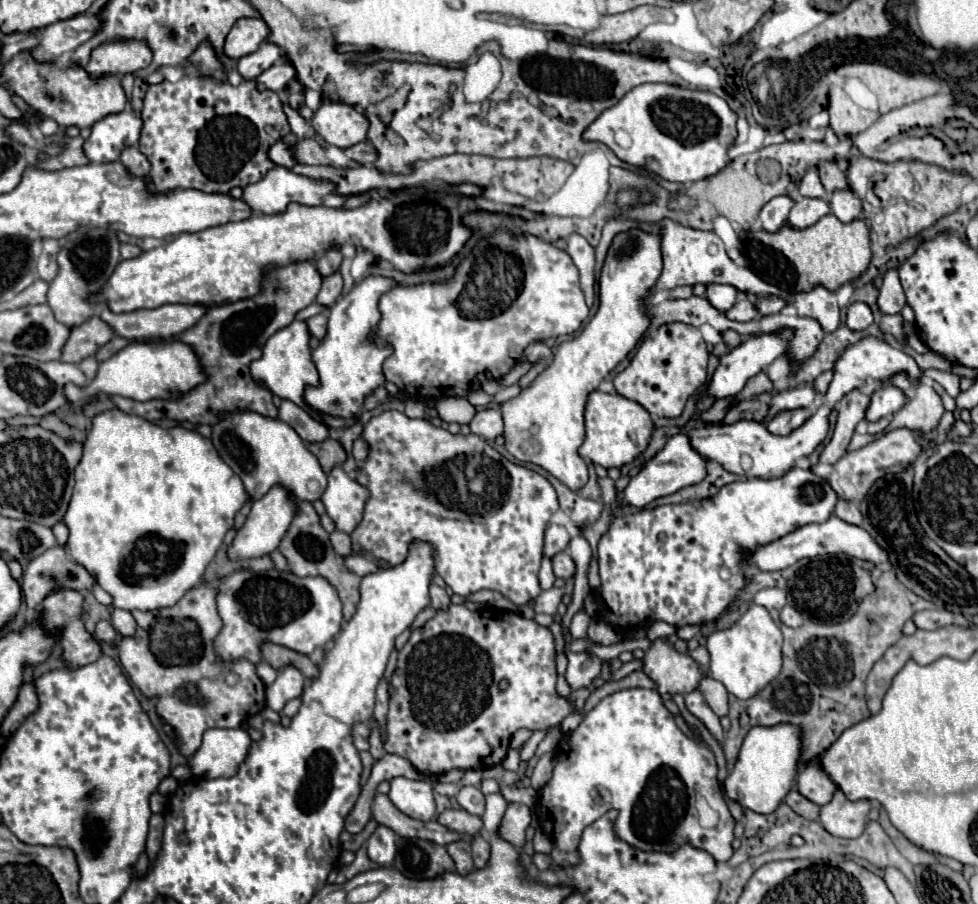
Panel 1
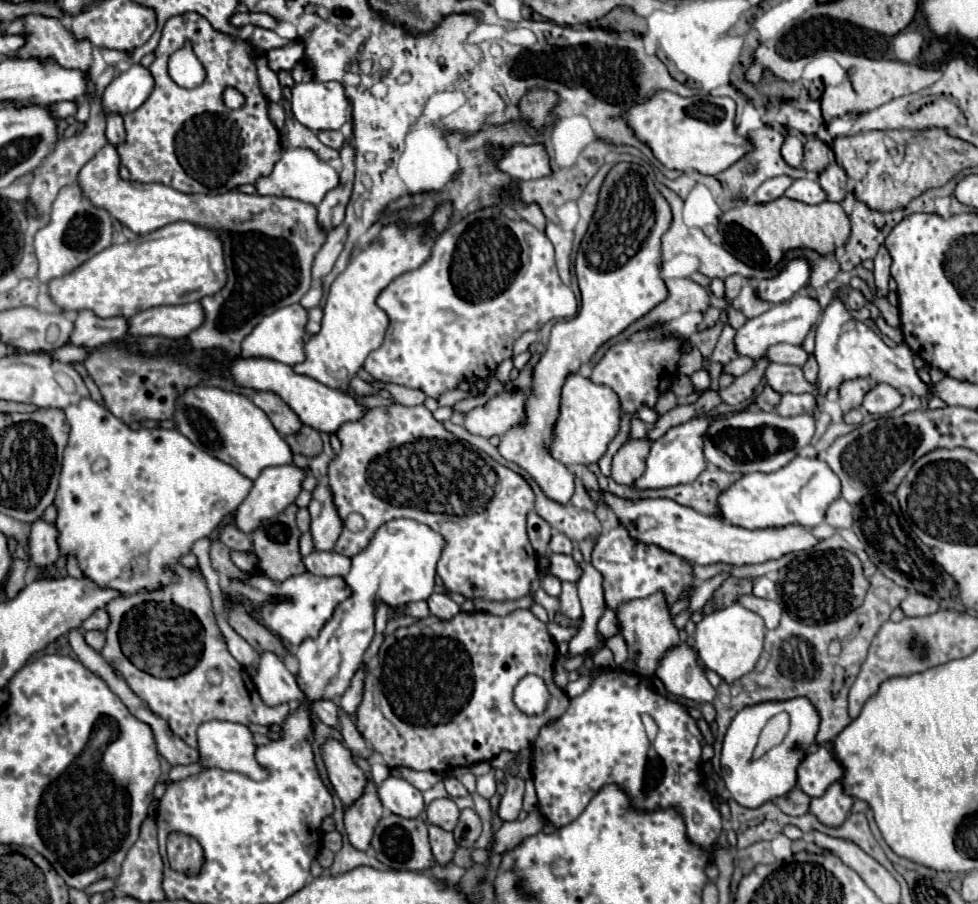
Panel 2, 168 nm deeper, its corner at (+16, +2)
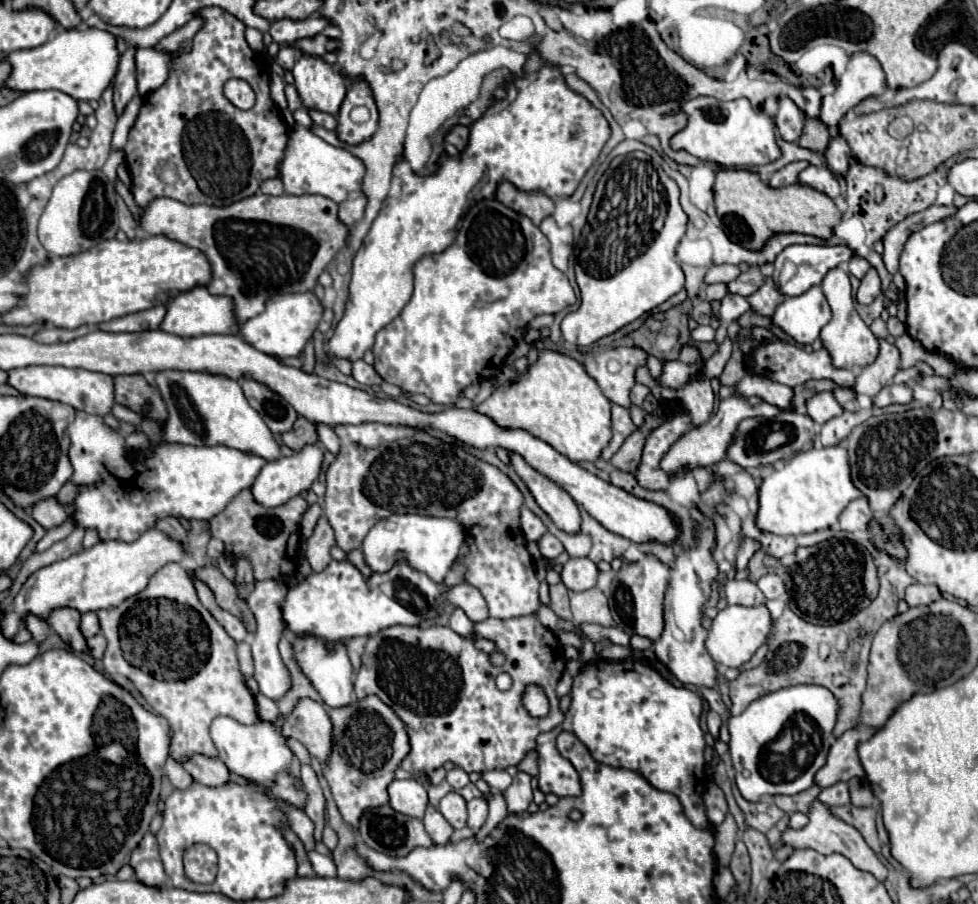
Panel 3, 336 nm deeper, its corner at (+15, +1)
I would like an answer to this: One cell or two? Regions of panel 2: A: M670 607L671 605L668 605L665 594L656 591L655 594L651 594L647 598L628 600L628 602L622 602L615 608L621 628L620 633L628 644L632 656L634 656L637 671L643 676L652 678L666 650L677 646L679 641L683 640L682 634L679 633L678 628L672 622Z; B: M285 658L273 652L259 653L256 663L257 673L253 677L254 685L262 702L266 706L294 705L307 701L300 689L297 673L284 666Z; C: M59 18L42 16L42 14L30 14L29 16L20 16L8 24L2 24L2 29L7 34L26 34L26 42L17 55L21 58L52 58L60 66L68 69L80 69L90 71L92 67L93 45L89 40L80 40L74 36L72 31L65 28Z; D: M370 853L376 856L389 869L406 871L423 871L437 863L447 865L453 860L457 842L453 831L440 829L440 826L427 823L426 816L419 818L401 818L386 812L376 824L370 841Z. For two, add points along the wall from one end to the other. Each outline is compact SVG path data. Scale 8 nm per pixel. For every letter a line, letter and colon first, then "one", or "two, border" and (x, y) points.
A: one
B: one
C: one
D: two, border (427, 823), (428, 842), (435, 862)

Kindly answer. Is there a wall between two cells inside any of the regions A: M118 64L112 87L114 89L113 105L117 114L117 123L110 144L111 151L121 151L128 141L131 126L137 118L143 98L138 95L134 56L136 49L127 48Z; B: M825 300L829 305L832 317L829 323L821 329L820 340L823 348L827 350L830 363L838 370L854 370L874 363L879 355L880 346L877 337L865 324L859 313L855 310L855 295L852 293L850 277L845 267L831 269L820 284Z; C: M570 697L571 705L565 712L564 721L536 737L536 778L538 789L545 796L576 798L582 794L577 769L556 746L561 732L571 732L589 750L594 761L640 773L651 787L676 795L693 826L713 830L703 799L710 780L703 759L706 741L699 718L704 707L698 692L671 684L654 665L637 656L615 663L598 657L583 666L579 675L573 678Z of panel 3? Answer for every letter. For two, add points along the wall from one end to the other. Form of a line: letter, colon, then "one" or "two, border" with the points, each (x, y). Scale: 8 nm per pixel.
A: two, border (137, 94), (127, 103), (123, 113), (118, 118)
B: one
C: one

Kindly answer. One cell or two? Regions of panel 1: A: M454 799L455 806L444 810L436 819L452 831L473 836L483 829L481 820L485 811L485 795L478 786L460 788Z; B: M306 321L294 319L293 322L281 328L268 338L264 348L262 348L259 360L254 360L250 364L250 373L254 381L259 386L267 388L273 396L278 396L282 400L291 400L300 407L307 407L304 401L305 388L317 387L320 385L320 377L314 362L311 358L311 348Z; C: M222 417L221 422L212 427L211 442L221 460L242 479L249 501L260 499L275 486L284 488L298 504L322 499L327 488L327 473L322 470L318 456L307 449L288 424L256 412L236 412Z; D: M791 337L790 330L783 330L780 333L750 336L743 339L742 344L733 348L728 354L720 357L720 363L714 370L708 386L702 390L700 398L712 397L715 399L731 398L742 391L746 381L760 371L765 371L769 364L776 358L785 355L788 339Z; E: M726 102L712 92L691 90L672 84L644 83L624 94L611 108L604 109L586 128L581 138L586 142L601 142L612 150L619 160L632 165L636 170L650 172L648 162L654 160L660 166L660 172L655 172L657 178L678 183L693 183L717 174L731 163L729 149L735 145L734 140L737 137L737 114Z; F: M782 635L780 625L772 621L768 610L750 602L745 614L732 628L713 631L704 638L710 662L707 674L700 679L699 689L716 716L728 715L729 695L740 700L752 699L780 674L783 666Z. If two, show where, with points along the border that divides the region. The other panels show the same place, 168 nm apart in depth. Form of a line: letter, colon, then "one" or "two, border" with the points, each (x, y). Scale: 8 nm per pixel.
A: two, border (455, 806), (468, 812), (480, 817)
B: one
C: one
D: one
E: one
F: two, border (707, 674), (719, 681), (729, 694)

